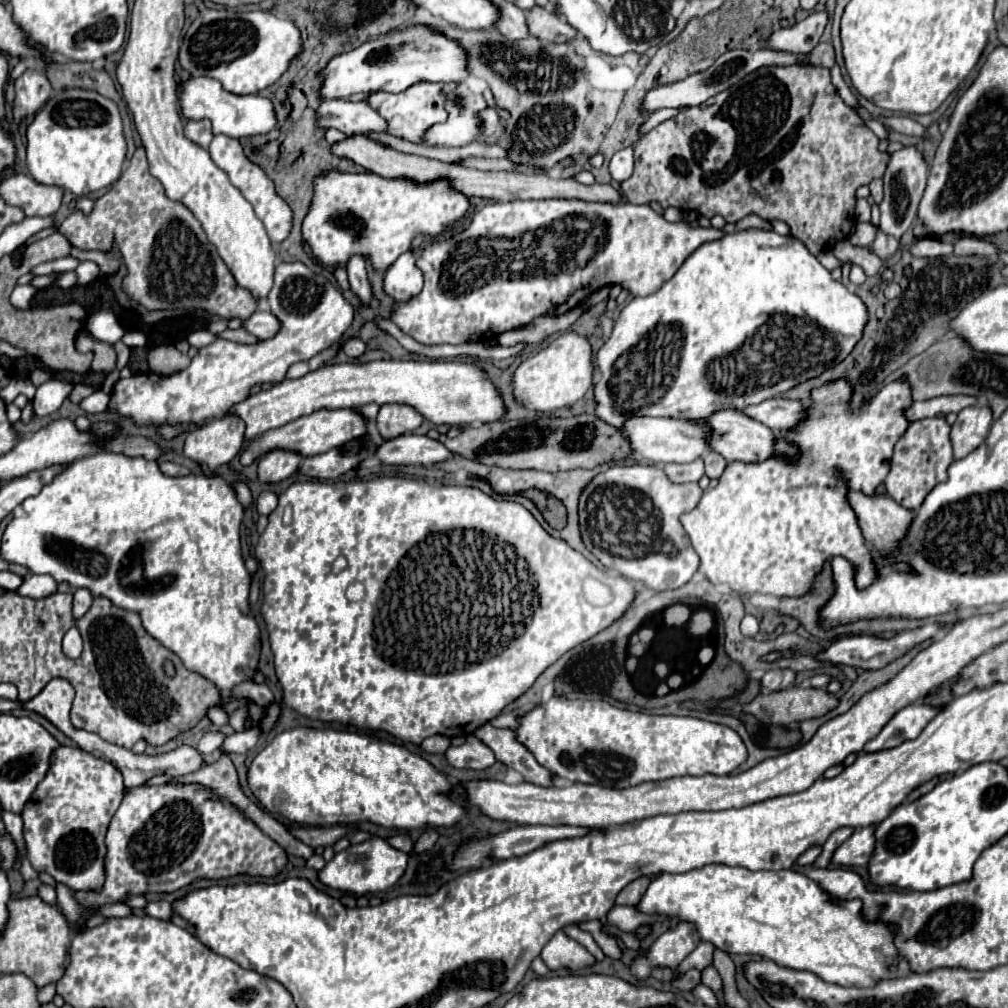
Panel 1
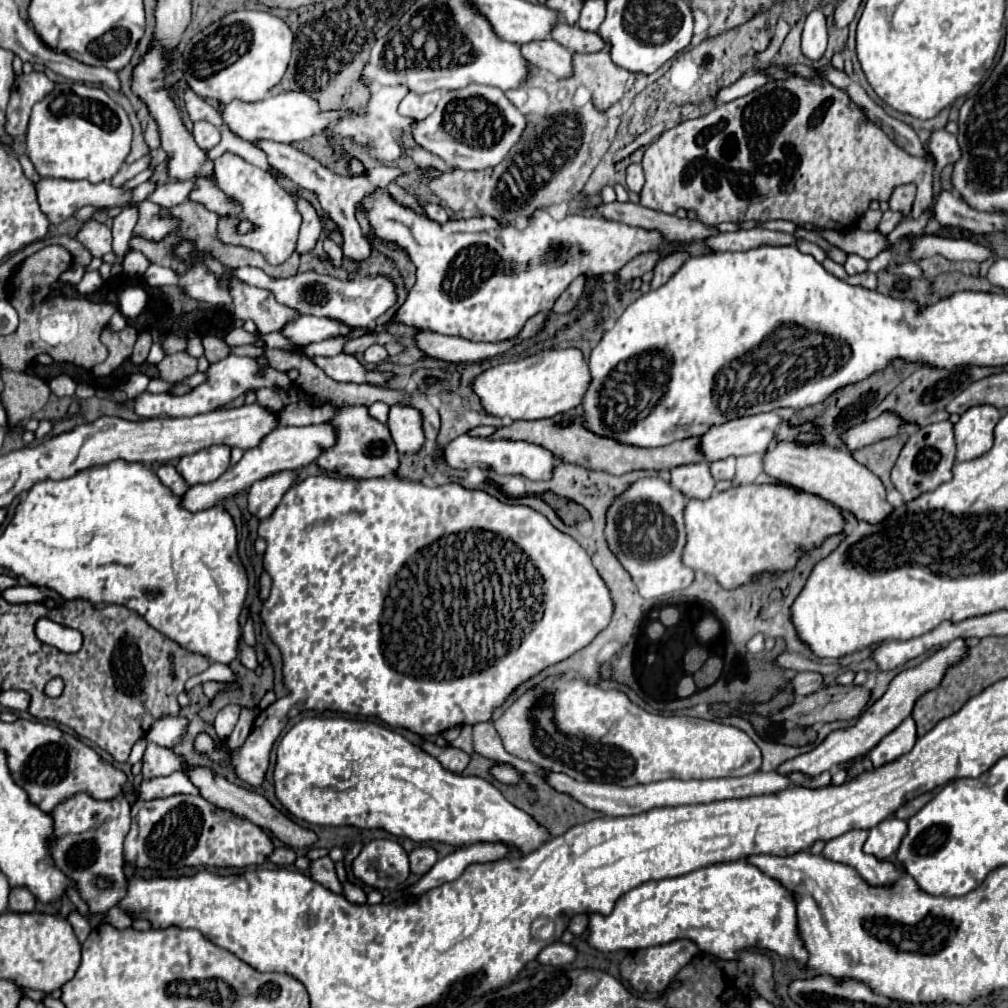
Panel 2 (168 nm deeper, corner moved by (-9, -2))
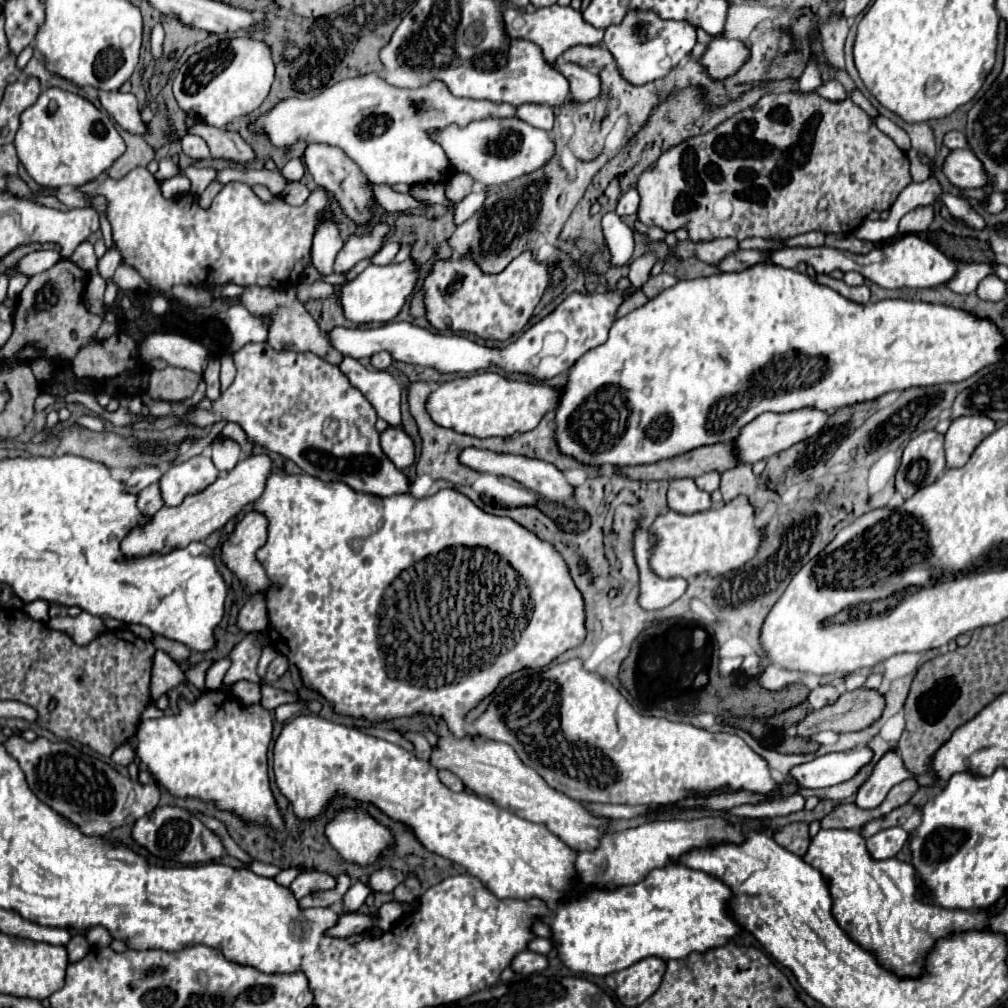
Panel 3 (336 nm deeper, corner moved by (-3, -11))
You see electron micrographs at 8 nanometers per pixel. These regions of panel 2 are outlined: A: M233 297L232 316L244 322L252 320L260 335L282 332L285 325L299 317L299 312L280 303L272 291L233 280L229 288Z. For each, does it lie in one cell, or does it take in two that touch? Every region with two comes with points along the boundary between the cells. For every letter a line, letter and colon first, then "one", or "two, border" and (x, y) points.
A: one

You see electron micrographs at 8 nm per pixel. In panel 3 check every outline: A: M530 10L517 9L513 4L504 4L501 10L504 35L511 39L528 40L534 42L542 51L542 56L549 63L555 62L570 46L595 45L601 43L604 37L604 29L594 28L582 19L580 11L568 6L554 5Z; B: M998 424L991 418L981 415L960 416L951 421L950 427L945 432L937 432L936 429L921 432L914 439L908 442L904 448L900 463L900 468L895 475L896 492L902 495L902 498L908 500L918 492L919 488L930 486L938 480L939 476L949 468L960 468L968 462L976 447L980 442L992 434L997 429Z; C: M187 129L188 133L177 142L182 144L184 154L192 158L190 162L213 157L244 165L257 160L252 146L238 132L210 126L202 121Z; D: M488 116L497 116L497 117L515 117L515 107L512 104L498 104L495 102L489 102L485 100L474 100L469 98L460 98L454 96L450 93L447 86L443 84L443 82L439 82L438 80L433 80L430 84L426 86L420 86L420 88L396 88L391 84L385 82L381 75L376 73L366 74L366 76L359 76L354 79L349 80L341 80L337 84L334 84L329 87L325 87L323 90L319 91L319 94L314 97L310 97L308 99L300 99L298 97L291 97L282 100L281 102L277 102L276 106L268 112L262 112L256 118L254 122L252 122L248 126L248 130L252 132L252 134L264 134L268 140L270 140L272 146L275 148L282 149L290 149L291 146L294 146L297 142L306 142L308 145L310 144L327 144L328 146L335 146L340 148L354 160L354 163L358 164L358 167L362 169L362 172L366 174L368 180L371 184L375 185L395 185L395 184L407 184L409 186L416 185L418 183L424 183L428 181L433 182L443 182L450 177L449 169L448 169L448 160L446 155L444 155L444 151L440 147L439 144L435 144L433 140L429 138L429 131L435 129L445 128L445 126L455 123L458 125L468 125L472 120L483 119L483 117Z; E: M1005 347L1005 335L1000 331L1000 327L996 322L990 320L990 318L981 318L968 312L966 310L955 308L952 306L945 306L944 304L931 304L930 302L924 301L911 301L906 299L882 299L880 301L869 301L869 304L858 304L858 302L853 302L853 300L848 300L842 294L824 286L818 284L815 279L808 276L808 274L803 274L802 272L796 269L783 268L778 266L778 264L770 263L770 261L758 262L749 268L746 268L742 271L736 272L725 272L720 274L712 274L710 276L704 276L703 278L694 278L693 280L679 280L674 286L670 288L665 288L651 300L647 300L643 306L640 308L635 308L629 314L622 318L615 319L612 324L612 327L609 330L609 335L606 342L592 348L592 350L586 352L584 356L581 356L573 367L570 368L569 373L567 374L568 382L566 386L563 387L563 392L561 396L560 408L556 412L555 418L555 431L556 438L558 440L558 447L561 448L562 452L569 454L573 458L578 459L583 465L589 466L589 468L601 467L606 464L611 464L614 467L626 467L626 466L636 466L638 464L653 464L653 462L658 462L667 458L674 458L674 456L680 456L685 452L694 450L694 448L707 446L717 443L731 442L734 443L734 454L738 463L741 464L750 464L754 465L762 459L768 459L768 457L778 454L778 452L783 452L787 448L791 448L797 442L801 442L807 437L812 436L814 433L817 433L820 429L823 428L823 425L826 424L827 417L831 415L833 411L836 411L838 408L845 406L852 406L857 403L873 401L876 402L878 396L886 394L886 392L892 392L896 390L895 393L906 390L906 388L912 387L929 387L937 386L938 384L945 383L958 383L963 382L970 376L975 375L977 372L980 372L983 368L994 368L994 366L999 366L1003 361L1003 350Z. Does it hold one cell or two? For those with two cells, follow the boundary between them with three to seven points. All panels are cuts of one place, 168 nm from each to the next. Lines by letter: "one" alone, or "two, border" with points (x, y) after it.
A: one
B: two, border (945, 434), (944, 459), (947, 468)
C: two, border (188, 133), (193, 132), (199, 135), (209, 147), (211, 156)
D: one
E: two, border (831, 412), (812, 407), (801, 407), (782, 413), (764, 411), (746, 423), (733, 440)

